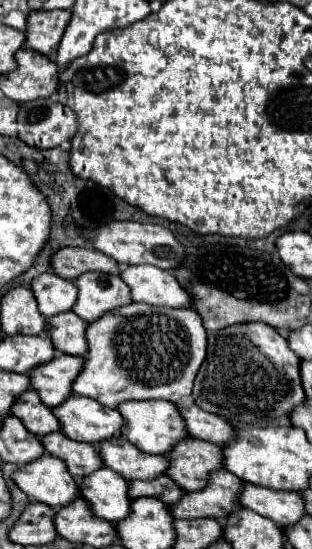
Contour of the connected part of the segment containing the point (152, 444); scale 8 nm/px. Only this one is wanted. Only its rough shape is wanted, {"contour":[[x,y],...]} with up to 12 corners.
{"contour":[[124,401],[120,431],[134,447],[166,455],[186,437],[174,403]]}

